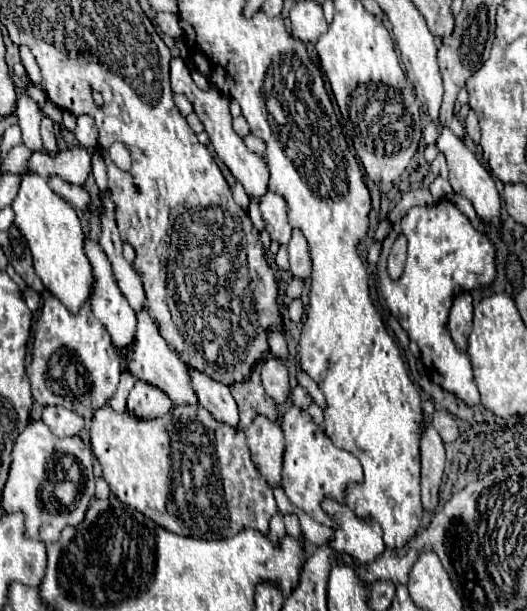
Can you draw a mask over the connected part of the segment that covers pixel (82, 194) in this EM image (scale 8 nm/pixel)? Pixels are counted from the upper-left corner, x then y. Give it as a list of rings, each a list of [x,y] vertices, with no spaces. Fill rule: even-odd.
[[[50,176],[50,188],[52,188],[60,198],[64,198],[66,202],[70,202],[74,208],[86,210],[88,204],[90,204],[90,194],[88,194],[82,186],[72,186],[72,184],[64,182],[64,180],[58,178],[58,176]]]

